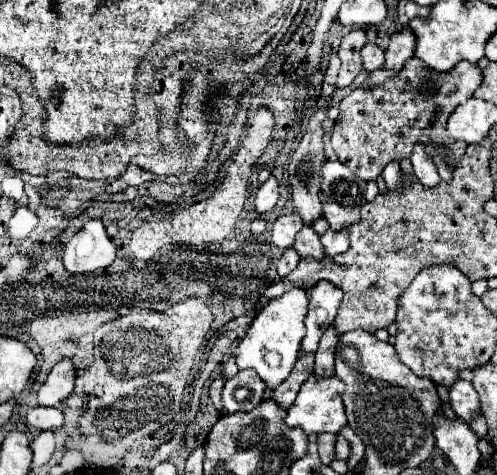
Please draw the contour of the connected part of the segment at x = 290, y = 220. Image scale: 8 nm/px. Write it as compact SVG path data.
M285 214L285 216L279 216L273 224L273 230L271 230L271 242L281 248L281 250L287 250L287 248L293 248L293 242L295 242L295 236L297 232L303 228L303 222L301 222L301 216L299 214Z

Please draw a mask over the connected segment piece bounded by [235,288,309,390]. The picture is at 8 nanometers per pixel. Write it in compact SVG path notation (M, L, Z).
M293 288L283 296L269 300L267 306L263 306L261 312L255 316L247 336L241 340L241 344L235 350L237 366L241 370L255 368L255 372L263 378L263 382L271 390L279 386L289 376L289 372L295 366L295 360L299 358L301 338L305 336L307 306L309 306L309 296L307 296L307 290L301 290L301 288Z

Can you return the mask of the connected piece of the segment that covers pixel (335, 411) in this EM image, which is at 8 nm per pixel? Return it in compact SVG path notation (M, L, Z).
M311 374L309 380L303 382L303 386L301 386L295 402L291 404L291 408L287 410L285 424L287 426L299 426L307 434L323 434L323 432L337 434L341 430L341 426L347 424L343 400L341 400L343 390L345 390L345 386L339 382L337 376L317 378L317 374Z

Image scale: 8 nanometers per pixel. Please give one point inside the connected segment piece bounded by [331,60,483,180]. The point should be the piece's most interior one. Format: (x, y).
(373, 128)

